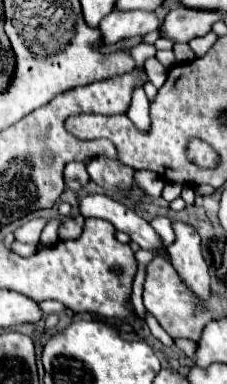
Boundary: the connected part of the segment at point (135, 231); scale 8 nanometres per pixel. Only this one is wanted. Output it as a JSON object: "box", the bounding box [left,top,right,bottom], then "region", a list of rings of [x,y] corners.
{"box":[78,194,160,250],"region":[[[88,194],[80,200],[78,212],[84,218],[102,218],[112,222],[118,230],[126,232],[132,242],[140,244],[144,250],[158,250],[160,248],[160,238],[154,232],[154,228],[136,212],[126,208],[124,204],[112,200],[106,194]]]}

